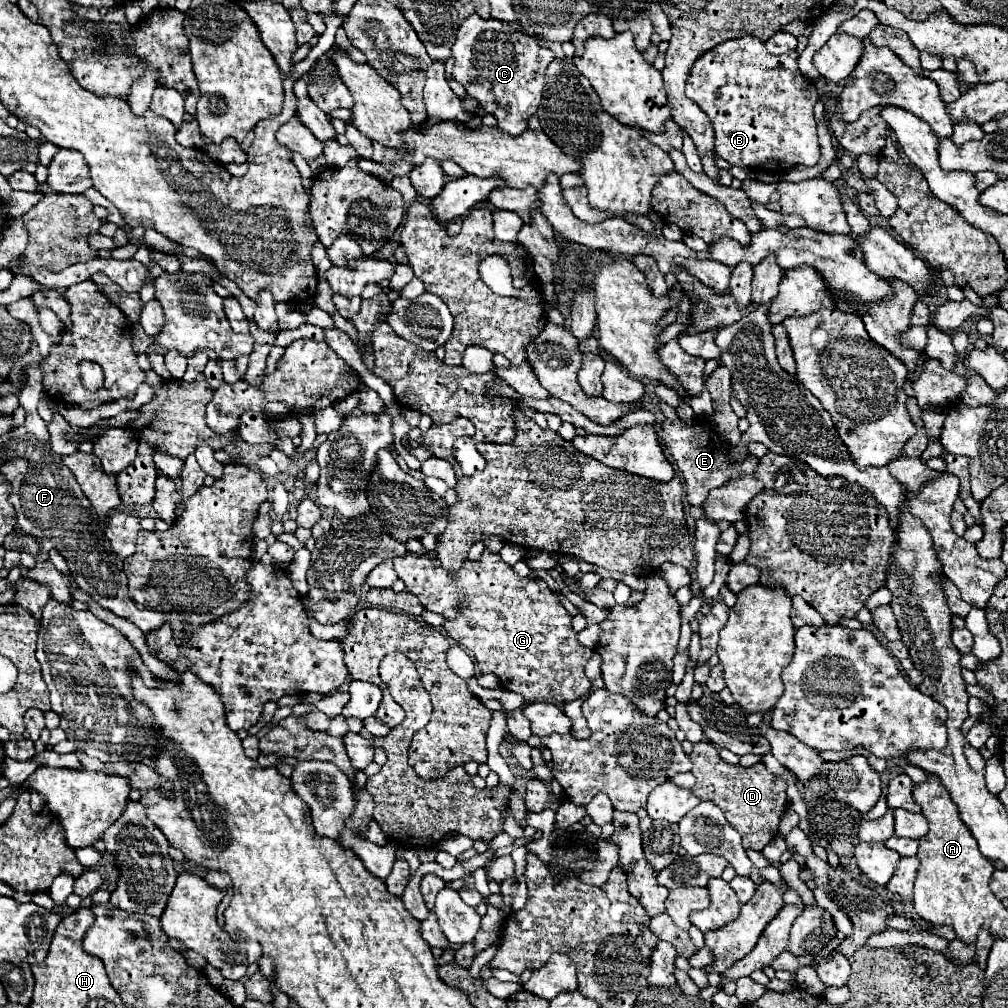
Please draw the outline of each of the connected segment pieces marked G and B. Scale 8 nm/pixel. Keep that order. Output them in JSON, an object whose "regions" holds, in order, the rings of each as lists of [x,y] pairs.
{"regions":[[[[489,549],[475,561],[465,559],[459,571],[443,569],[435,551],[423,551],[421,555],[407,551],[405,557],[395,557],[393,565],[399,579],[405,583],[405,591],[413,593],[427,611],[439,611],[445,619],[443,629],[447,635],[469,651],[481,673],[497,675],[503,689],[521,693],[529,703],[535,699],[567,703],[589,695],[591,681],[585,677],[585,663],[591,659],[593,649],[579,645],[577,633],[571,627],[571,615],[543,579],[521,579],[511,565],[503,563],[499,553],[491,553]]],[[[755,37],[731,39],[701,55],[691,69],[691,87],[685,87],[689,99],[693,99],[701,111],[711,119],[715,127],[715,151],[729,165],[743,169],[785,171],[795,165],[813,167],[821,157],[817,139],[817,123],[813,107],[819,99],[819,91],[813,81],[805,79],[797,69],[797,53],[771,55],[765,45]]]]}

